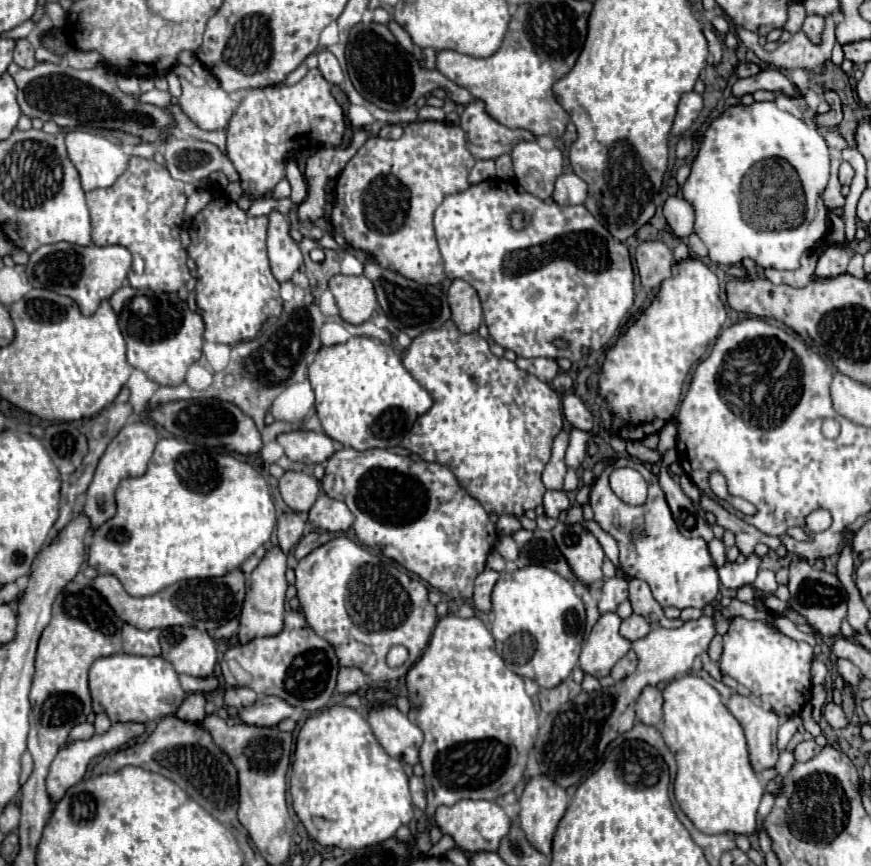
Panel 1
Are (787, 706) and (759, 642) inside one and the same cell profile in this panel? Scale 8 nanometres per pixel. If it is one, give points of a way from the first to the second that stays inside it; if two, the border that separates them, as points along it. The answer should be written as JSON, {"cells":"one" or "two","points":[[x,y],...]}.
{"cells":"one","points":[[789,691]]}

